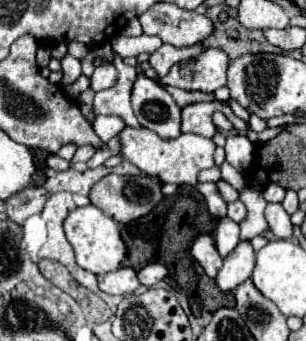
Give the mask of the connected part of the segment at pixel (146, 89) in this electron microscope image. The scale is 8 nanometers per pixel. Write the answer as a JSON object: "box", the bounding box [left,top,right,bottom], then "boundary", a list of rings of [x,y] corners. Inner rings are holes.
{"box":[131,73,181,139],"boundary":[[[139,73],[133,83],[131,105],[143,127],[167,139],[181,135],[181,109],[173,97],[145,73]]]}

